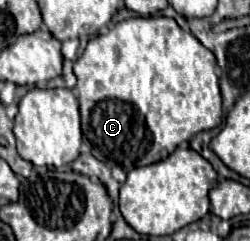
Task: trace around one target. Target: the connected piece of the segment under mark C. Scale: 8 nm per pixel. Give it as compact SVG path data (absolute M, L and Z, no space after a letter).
M130 17L120 21L106 35L90 39L84 53L74 63L74 75L78 79L76 91L84 145L102 163L120 165L124 171L162 161L182 141L222 123L222 95L214 53L168 17Z

